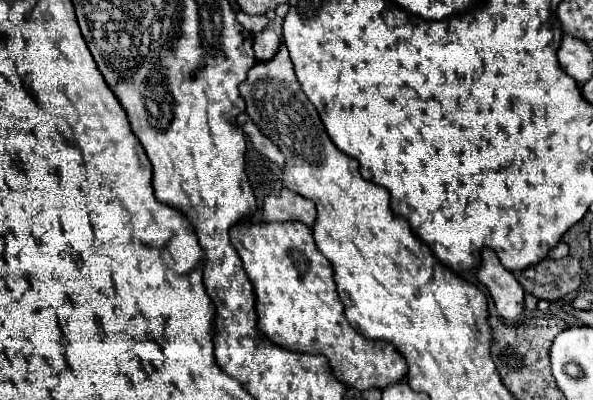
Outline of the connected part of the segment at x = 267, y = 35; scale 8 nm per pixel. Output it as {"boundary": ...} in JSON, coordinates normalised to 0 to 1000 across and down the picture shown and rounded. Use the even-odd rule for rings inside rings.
{"boundary":[[[444,73],[430,88],[430,108],[427,108],[427,128],[430,128],[430,148],[433,153],[454,153],[467,123],[474,113],[474,98],[464,78],[457,73]]]}

